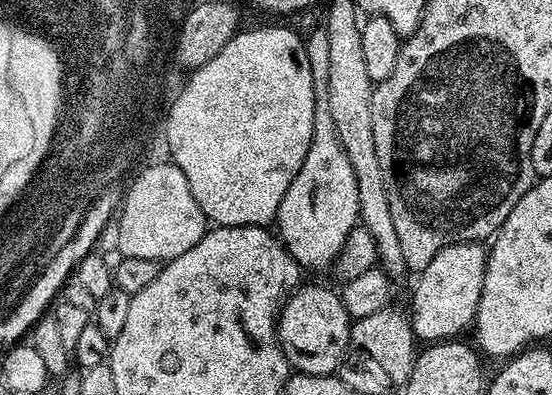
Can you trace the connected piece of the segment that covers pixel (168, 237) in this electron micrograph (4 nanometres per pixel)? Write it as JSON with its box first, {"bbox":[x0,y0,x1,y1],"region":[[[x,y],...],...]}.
{"bbox":[116,162,208,262],"region":[[[154,162],[143,181],[129,190],[130,199],[122,202],[116,216],[118,224],[118,248],[128,258],[148,258],[165,262],[175,260],[184,250],[192,250],[196,242],[208,231],[208,221],[200,210],[196,198],[192,198],[192,186],[173,162]]]}

